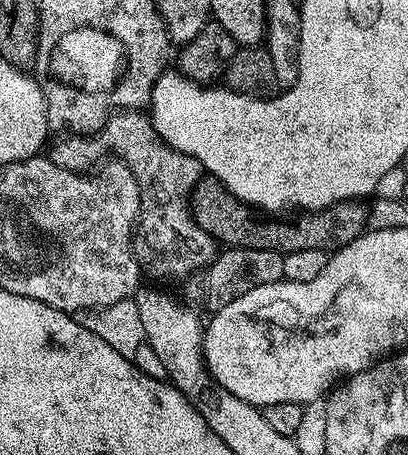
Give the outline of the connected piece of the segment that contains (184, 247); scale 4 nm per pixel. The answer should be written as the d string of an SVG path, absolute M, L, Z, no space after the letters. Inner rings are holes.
M124 110L118 115L115 115L113 119L109 121L108 133L110 132L110 137L107 138L106 144L115 152L116 155L122 156L121 163L125 165L131 175L134 176L136 182L138 183L138 194L142 200L142 205L138 214L136 221L136 227L132 232L132 243L134 246L134 257L138 259L139 265L151 276L151 281L160 282L156 280L182 280L185 276L190 276L193 272L201 273L203 270L209 268L210 263L214 261L216 255L216 242L210 237L204 230L200 230L200 226L194 221L194 213L190 211L190 195L194 192L194 188L198 184L199 180L202 179L204 175L204 169L202 163L196 158L189 156L184 152L178 152L177 149L168 145L158 136L157 130L154 128L154 122L150 119L149 115L143 114L138 110Z

